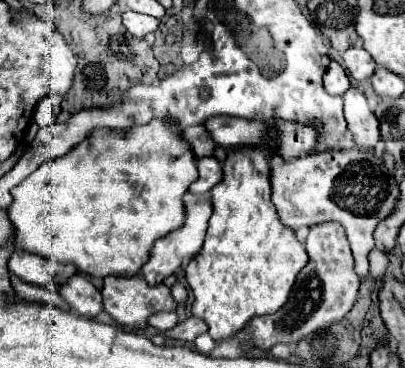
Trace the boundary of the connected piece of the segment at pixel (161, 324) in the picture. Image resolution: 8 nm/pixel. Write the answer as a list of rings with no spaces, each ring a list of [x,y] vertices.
[[[158,312],[154,314],[154,318],[150,318],[150,326],[154,326],[158,332],[172,330],[176,324],[178,324],[176,312]]]

